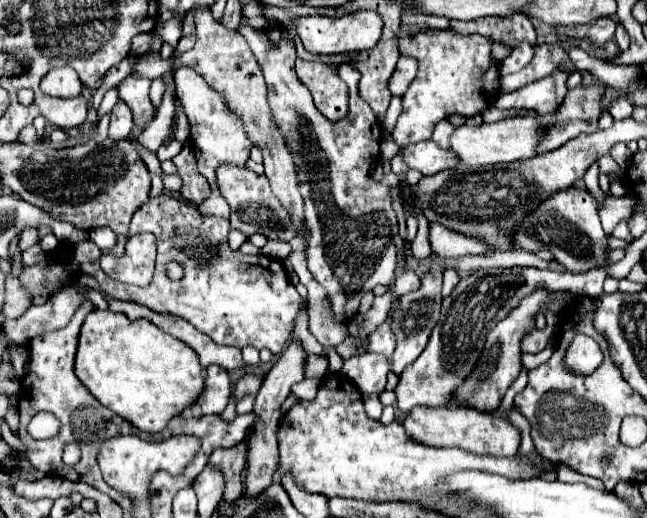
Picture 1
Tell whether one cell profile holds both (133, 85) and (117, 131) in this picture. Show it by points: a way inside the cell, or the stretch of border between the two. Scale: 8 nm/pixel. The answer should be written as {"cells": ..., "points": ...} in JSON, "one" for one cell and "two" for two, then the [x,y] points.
{"cells":"two","points":[[119,100],[121,102],[124,102],[127,105],[127,108],[130,108],[133,124],[135,125],[136,131]]}

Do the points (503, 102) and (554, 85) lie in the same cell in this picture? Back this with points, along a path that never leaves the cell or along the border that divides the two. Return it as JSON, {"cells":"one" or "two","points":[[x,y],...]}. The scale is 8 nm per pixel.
{"cells":"one","points":[[529,94]]}

